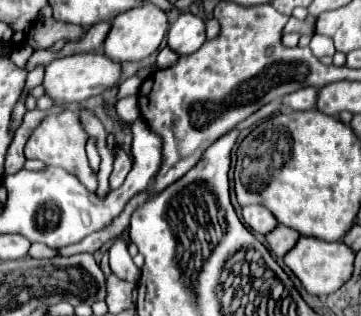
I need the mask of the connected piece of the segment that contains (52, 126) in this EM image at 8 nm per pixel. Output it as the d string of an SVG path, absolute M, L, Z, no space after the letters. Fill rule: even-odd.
M63 110L61 114L49 114L41 120L41 124L31 132L27 144L25 144L25 158L37 158L45 162L47 166L61 166L75 174L91 192L97 190L97 176L91 172L87 154L85 154L85 144L87 144L87 132L81 126L81 120L75 112Z

